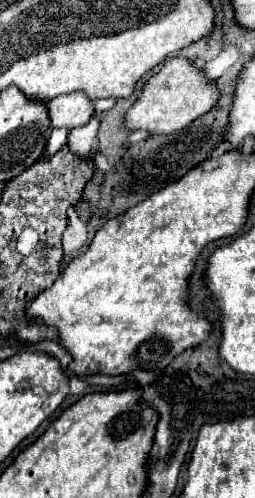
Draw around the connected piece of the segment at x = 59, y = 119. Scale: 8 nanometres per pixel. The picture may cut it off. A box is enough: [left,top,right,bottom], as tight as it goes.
[48,93,94,129]

